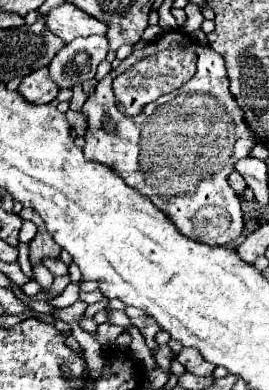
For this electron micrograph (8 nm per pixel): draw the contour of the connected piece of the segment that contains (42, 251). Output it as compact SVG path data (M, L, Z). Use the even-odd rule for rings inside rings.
M22 209L22 213L26 213L26 219L30 219L32 223L36 223L36 227L38 227L36 237L28 243L28 247L30 247L30 263L32 263L32 267L42 265L42 261L44 261L46 257L54 257L54 259L58 259L62 249L56 245L56 241L54 241L54 239L50 237L50 233L46 231L44 221L40 221L40 215L38 215L38 213L32 213L32 209Z

